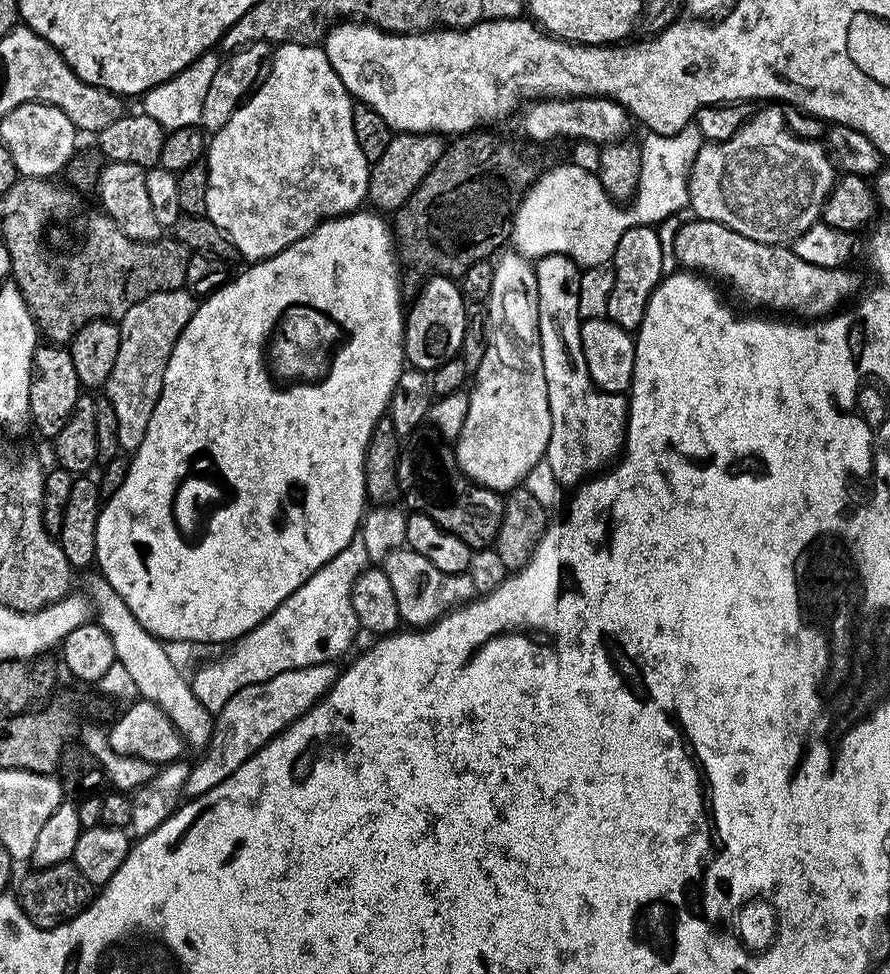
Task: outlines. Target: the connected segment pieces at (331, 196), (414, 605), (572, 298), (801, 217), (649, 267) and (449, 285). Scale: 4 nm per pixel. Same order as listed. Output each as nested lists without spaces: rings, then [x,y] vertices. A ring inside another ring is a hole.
[[[282,44],[275,52],[271,57],[272,73],[269,76],[267,73],[255,91],[219,125],[220,133],[213,138],[206,159],[206,217],[221,229],[231,240],[233,249],[241,252],[248,262],[259,262],[278,254],[312,232],[322,221],[346,216],[368,200],[370,161],[362,154],[358,138],[354,138],[354,97],[346,90],[342,78],[338,78],[334,66],[330,66],[323,47]]]
[[[407,546],[391,552],[382,561],[382,569],[394,590],[401,621],[407,622],[412,616],[413,625],[416,626],[427,626],[439,620],[452,609],[469,603],[477,595],[476,588],[467,575],[450,576],[446,570],[438,570],[434,562],[422,558],[422,554],[413,552]]]
[[[544,256],[535,261],[536,289],[538,290],[538,326],[542,346],[542,366],[546,370],[546,394],[550,402],[550,442],[546,457],[550,470],[561,477],[588,478],[607,469],[621,455],[624,433],[628,431],[628,401],[618,393],[597,388],[587,370],[583,346],[580,344],[581,319],[578,314],[578,286],[581,269],[571,256]]]
[[[764,106],[759,109],[758,114],[753,115],[752,119],[744,124],[738,130],[738,134],[734,134],[734,138],[724,140],[721,144],[713,144],[711,142],[705,143],[703,148],[698,150],[697,156],[692,162],[692,167],[688,172],[688,203],[691,210],[696,212],[695,215],[701,220],[713,220],[718,222],[724,228],[734,230],[738,234],[742,234],[746,238],[750,238],[759,244],[770,244],[773,246],[788,246],[791,245],[793,237],[800,236],[803,232],[807,231],[812,224],[817,223],[821,219],[821,208],[824,201],[828,197],[833,184],[838,179],[837,169],[834,167],[833,161],[830,159],[829,153],[826,151],[823,143],[815,144],[812,140],[803,140],[800,136],[795,136],[792,132],[787,132],[784,129],[784,120],[780,117],[779,107]]]
[[[633,225],[632,228],[626,229],[618,242],[614,257],[616,281],[614,290],[610,294],[607,314],[607,318],[616,323],[618,327],[627,330],[639,328],[646,314],[646,306],[652,296],[652,291],[660,285],[665,275],[664,248],[660,245],[660,236],[656,232],[658,232],[657,229],[649,225]]]
[[[429,275],[424,289],[416,296],[412,308],[407,309],[404,321],[404,355],[411,367],[421,372],[432,373],[442,362],[452,360],[461,355],[465,347],[464,331],[468,325],[468,314],[464,296],[456,289],[455,279]]]

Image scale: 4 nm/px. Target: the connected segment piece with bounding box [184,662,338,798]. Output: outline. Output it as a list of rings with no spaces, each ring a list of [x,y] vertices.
[[[322,662],[316,665],[308,665],[308,667],[298,667],[274,675],[266,681],[246,685],[246,687],[238,690],[222,706],[220,712],[215,713],[212,737],[208,739],[208,743],[202,752],[204,757],[197,764],[193,763],[188,769],[184,796],[195,798],[206,794],[214,786],[218,786],[218,782],[230,778],[230,774],[234,774],[234,770],[238,770],[238,766],[242,766],[242,762],[250,759],[258,749],[266,746],[279,732],[284,732],[296,719],[306,715],[332,688],[332,684],[338,675],[336,666],[332,662]]]

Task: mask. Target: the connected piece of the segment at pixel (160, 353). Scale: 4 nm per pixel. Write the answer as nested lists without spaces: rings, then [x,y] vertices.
[[[186,288],[176,289],[174,291],[162,291],[155,292],[154,294],[147,296],[142,302],[135,303],[134,306],[126,312],[124,316],[119,319],[120,326],[120,345],[118,346],[118,362],[114,370],[110,370],[110,378],[106,385],[106,399],[114,406],[114,418],[118,418],[118,442],[121,449],[125,453],[135,453],[136,448],[142,442],[142,438],[146,438],[146,430],[150,426],[150,414],[154,414],[154,406],[158,406],[158,398],[162,394],[162,378],[166,378],[166,366],[170,362],[170,354],[174,350],[174,346],[178,342],[178,338],[182,334],[182,330],[189,324],[190,318],[196,313],[198,307],[197,299],[195,295]]]

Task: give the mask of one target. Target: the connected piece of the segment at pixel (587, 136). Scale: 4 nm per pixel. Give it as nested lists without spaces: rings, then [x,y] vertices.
[[[606,96],[541,98],[525,108],[528,109],[524,112],[524,132],[532,140],[556,140],[565,136],[568,140],[589,140],[595,146],[603,146],[623,141],[634,125],[628,109]]]

